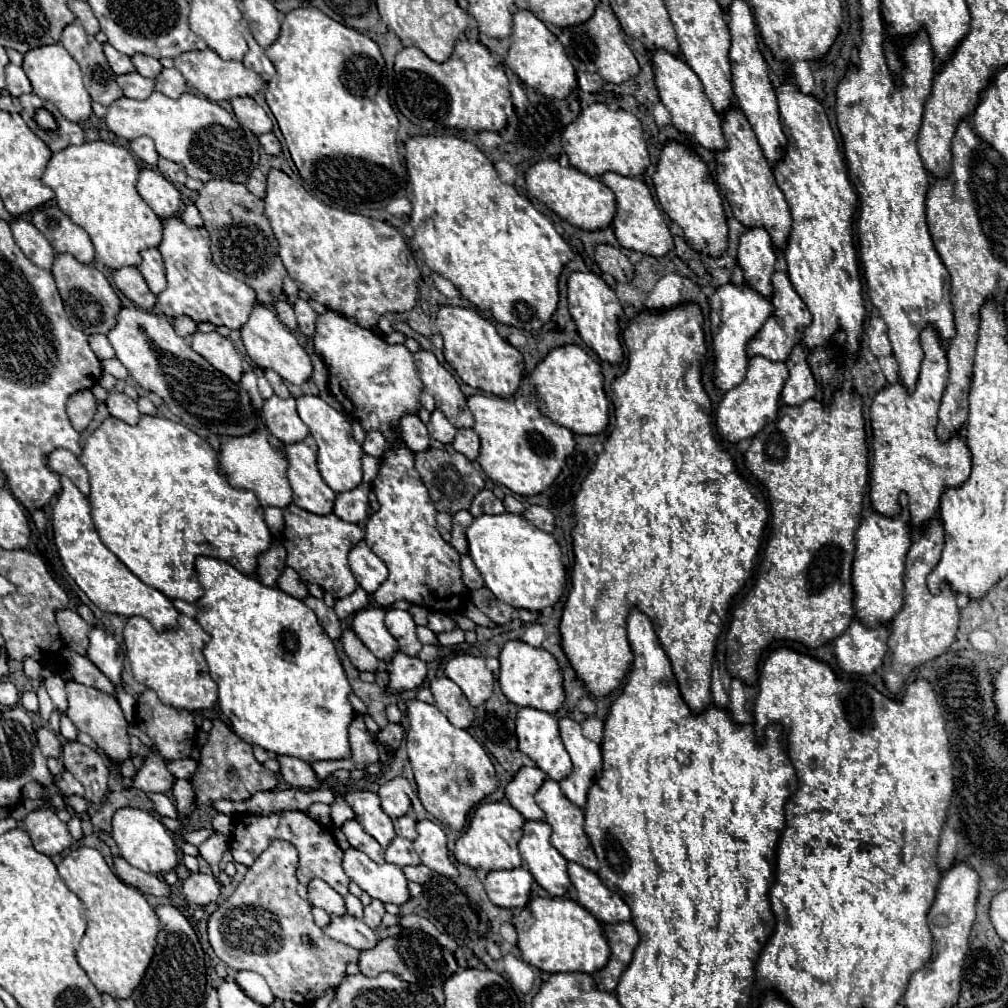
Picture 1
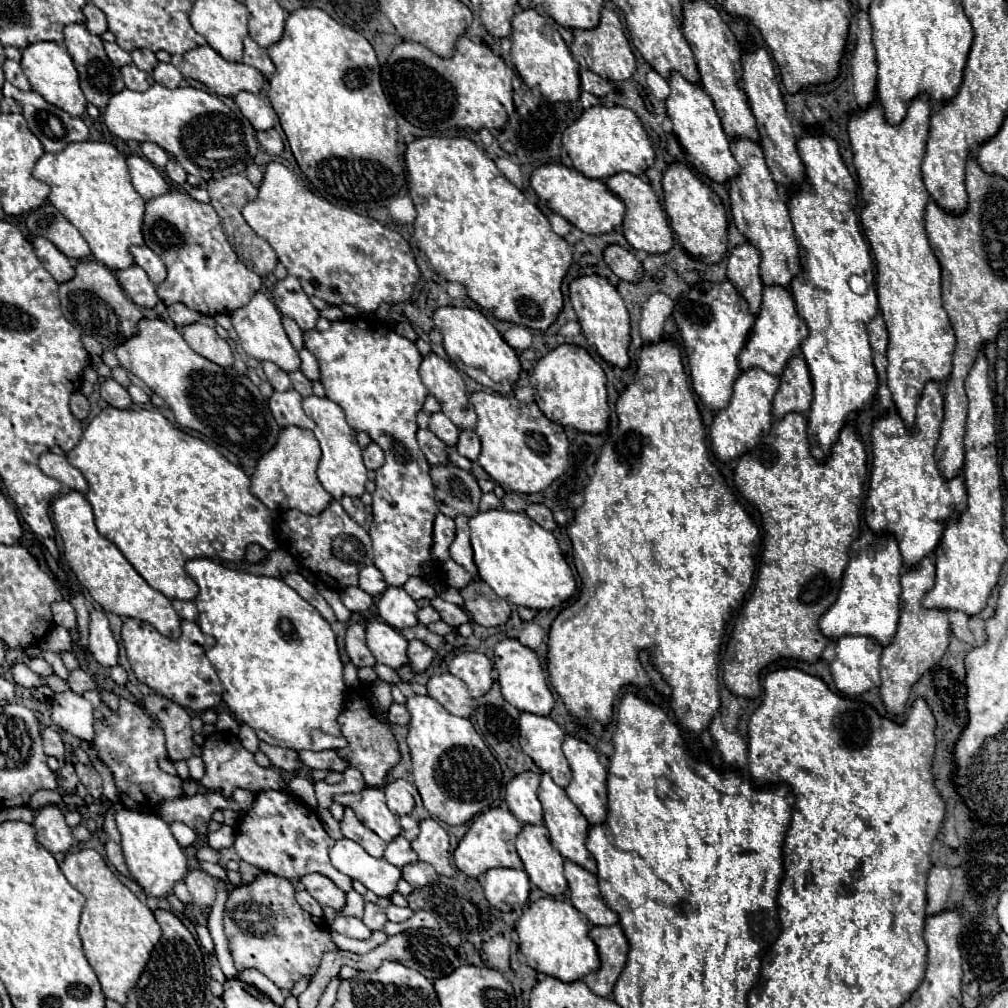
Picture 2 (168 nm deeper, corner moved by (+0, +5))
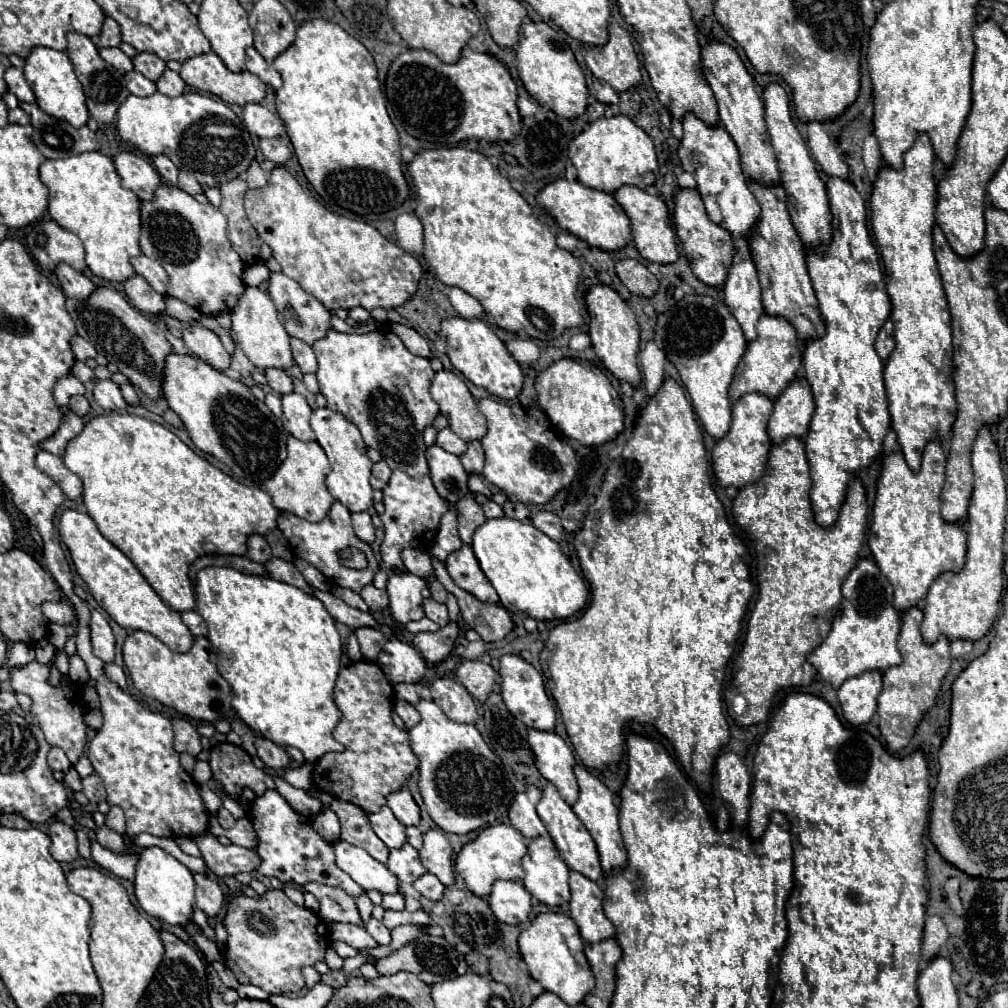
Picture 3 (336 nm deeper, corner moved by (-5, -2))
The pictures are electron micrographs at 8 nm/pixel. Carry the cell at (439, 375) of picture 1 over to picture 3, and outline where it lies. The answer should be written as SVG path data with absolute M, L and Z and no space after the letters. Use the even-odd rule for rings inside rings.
M448 370L436 372L430 392L440 406L440 414L448 418L448 424L454 434L458 434L464 442L484 438L488 430L486 418L476 408L476 400L472 398L460 375Z

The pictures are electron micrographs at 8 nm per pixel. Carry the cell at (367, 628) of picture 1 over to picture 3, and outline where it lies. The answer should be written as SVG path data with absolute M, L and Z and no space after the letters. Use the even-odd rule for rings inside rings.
M388 640L378 654L378 664L392 684L420 682L426 672L424 658L406 642Z

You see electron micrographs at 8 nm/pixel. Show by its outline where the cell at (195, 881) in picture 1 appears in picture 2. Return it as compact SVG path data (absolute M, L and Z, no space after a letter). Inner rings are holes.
M193 869L185 877L185 885L193 897L193 903L201 909L209 909L215 901L215 881L209 873L201 869Z

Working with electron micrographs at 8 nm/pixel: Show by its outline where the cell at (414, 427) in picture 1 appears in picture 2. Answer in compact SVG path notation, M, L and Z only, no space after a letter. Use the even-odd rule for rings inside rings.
M419 429L417 431L417 441L419 441L419 447L423 451L423 455L427 457L427 461L431 465L439 465L439 463L447 463L447 445L437 439L429 429Z

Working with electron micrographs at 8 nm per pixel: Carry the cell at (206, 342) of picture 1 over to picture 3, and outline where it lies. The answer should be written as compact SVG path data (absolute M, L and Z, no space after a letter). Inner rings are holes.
M190 324L182 330L182 340L192 356L208 362L212 368L226 370L230 366L230 354L224 350L220 338L212 330L200 324Z

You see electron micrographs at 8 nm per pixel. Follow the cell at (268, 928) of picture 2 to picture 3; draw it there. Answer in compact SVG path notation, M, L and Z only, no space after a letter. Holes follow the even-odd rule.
M270 890L262 900L232 896L226 906L224 928L228 932L222 954L224 964L234 972L238 982L260 986L268 994L300 992L306 986L302 968L322 960L330 942L328 926L308 908L296 906L282 890Z

